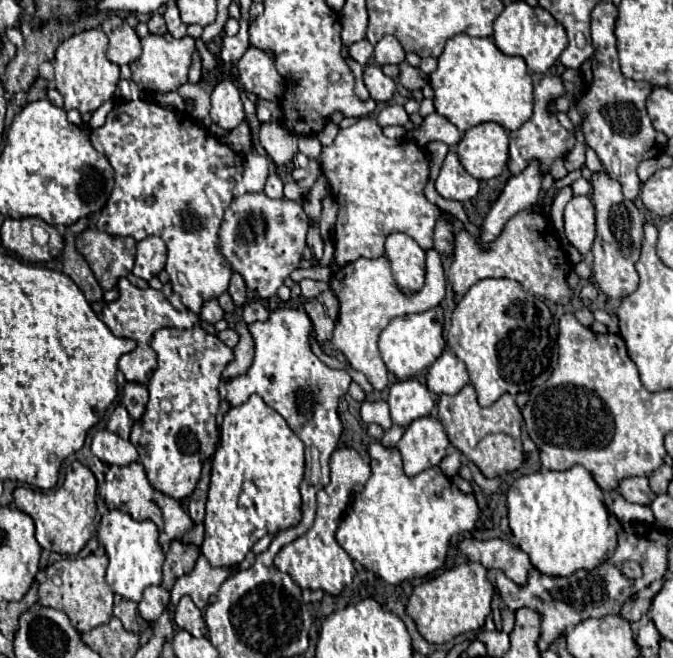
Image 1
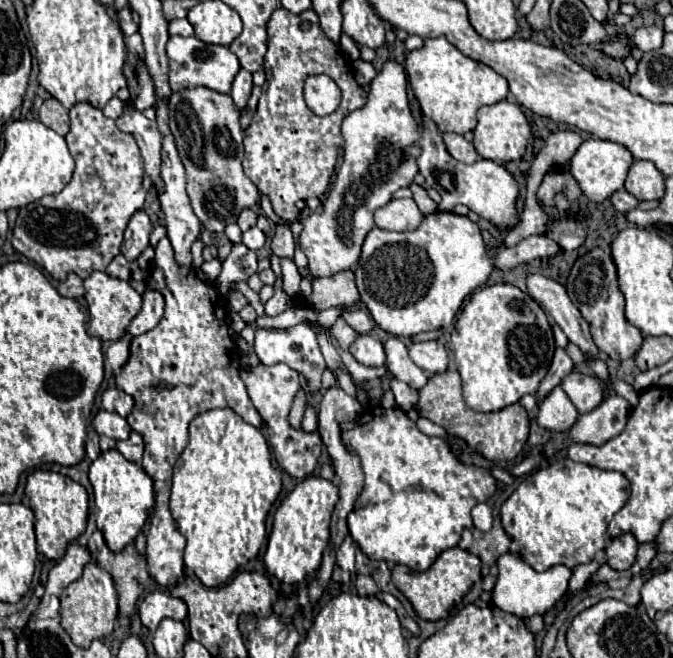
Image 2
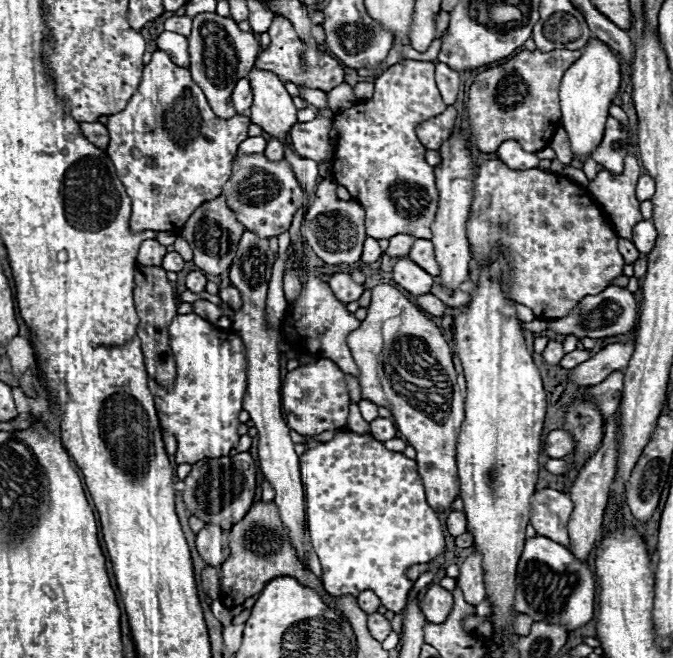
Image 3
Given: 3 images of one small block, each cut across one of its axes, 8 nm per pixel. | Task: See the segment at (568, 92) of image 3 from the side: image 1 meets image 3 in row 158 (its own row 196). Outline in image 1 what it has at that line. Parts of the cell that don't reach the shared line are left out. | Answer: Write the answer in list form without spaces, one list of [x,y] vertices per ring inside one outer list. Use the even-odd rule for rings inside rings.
[[[576,196],[566,204],[564,232],[568,242],[582,256],[590,252],[596,230],[594,230],[594,204],[588,196]]]

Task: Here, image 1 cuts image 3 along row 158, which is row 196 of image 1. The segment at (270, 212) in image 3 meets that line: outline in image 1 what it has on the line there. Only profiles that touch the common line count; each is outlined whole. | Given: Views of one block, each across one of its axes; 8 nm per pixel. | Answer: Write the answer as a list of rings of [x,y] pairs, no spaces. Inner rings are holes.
[[[250,192],[232,200],[220,224],[220,254],[244,278],[246,286],[260,298],[278,292],[284,280],[300,266],[306,248],[308,214],[302,204],[282,198],[268,198],[264,192]]]

